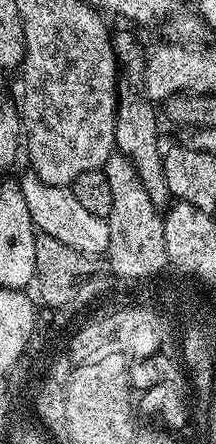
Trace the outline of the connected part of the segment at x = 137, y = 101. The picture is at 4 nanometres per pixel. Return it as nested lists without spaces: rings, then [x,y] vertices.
[[[116,30],[111,37],[111,42],[117,54],[119,67],[117,124],[114,129],[115,149],[132,160],[152,204],[157,209],[164,210],[169,207],[172,195],[167,181],[164,180],[164,154],[162,147],[160,148],[158,144],[155,105],[145,94],[144,80],[148,54],[139,40],[128,30],[118,32]]]

